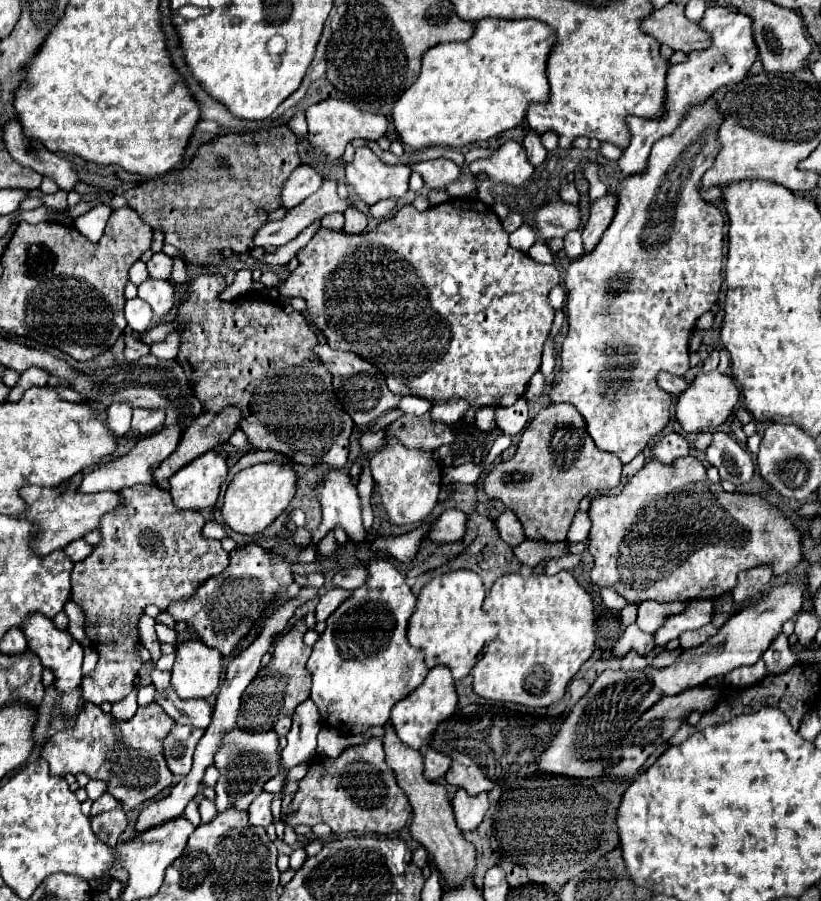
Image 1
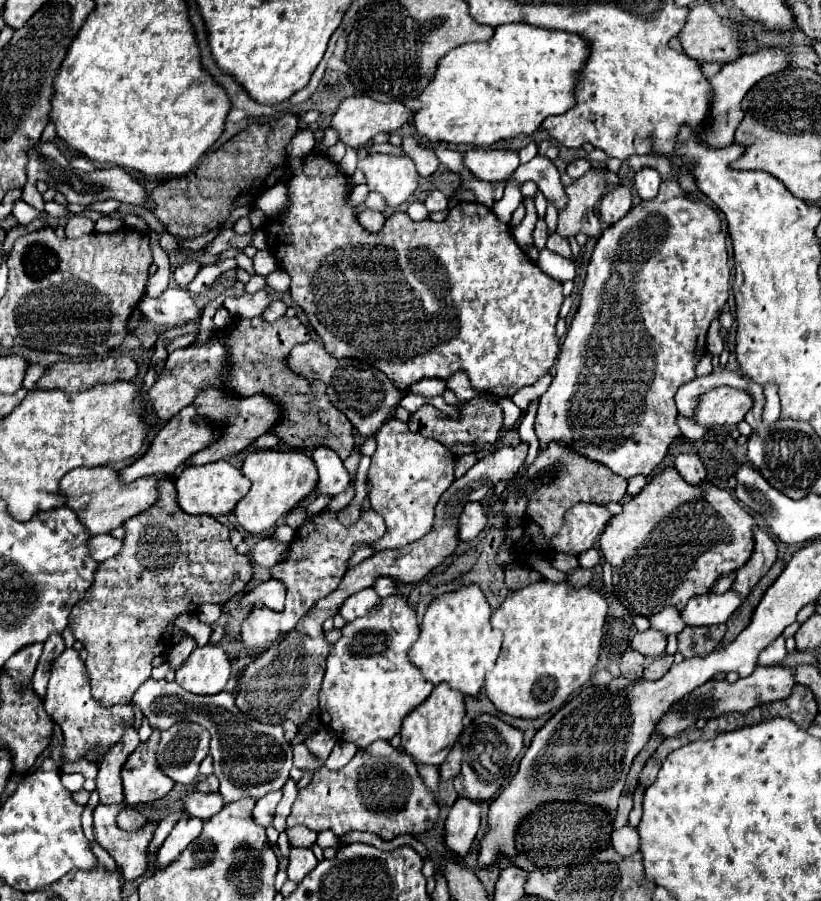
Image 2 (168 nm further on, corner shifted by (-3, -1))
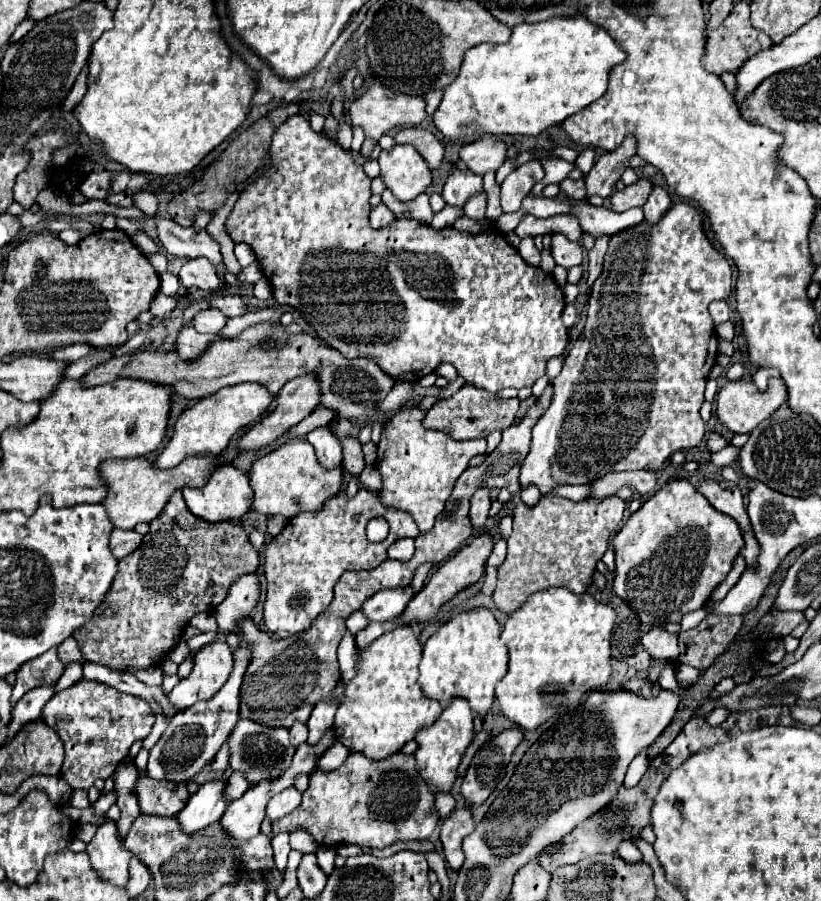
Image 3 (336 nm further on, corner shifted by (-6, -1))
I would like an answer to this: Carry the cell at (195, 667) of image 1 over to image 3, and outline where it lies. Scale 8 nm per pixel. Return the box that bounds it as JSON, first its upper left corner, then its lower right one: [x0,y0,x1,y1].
[170,642,232,710]

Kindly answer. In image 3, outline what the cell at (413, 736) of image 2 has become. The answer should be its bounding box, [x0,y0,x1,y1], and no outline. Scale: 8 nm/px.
[414,700,474,792]

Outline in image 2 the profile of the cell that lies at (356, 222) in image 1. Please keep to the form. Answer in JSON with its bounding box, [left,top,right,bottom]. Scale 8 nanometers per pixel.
[359,210,385,232]

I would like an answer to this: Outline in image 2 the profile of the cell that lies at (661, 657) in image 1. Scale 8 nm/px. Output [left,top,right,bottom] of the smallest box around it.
[643,654,673,680]

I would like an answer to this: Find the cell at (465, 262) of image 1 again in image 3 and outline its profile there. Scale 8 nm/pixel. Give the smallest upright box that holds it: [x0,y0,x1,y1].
[226,116,568,392]

